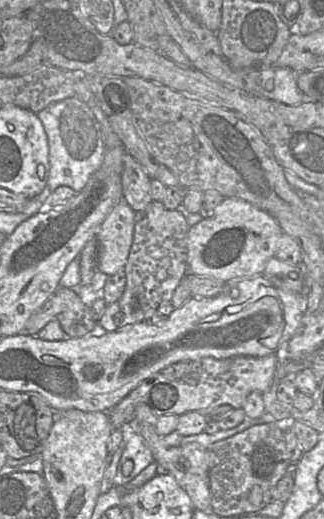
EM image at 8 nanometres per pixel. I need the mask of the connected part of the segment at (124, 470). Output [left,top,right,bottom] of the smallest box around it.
[114,424,155,486]

